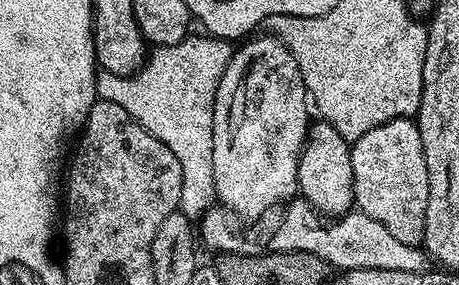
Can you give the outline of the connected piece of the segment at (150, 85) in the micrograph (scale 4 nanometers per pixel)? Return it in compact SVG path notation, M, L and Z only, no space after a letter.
M188 34L173 46L152 47L147 60L131 76L118 76L100 71L95 78L95 95L105 102L113 102L126 110L153 138L165 142L169 150L181 162L181 198L178 211L192 222L203 219L203 215L216 203L213 182L213 110L215 109L215 87L221 82L223 71L231 61L233 44L230 40L217 40L206 34Z

